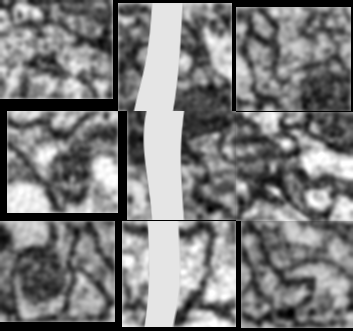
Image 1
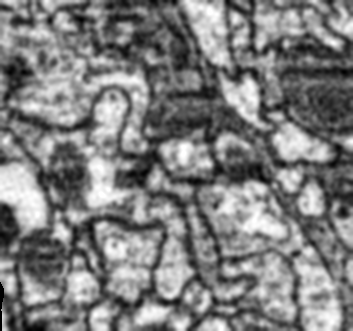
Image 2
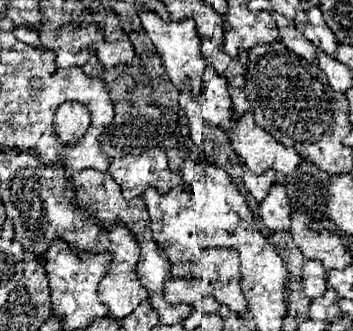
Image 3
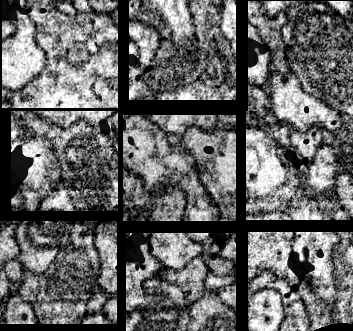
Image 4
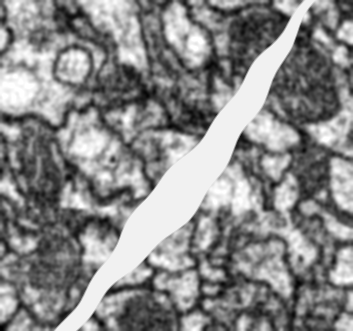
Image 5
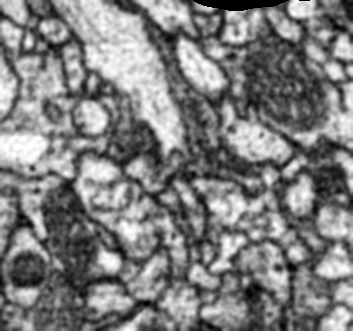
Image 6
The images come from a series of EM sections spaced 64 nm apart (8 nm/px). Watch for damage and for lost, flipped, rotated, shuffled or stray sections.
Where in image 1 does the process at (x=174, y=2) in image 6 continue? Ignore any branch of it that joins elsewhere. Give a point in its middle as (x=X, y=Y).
(x=226, y=59)

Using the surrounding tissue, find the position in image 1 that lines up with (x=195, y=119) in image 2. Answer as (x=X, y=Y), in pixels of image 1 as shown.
(x=211, y=119)

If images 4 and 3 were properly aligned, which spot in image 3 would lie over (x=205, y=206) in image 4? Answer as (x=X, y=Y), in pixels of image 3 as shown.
(x=157, y=261)

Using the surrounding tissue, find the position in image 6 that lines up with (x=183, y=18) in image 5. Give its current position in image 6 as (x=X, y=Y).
(x=203, y=66)

